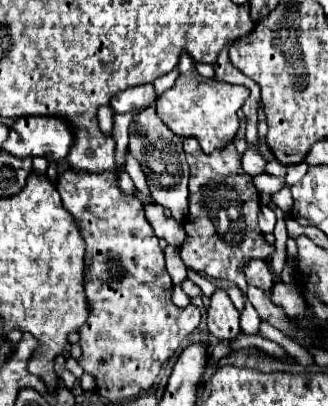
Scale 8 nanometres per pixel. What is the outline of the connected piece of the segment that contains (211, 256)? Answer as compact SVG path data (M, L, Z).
M195 138L183 140L183 150L187 154L187 162L191 166L189 176L189 218L183 222L187 244L179 248L183 262L187 262L189 270L205 274L209 278L231 280L239 286L245 308L241 310L241 330L243 334L257 334L261 318L247 300L247 282L243 276L243 266L249 258L269 258L273 254L273 246L265 242L257 226L259 214L259 192L253 186L253 178L243 172L241 160L235 152L233 142L219 152L205 154Z

